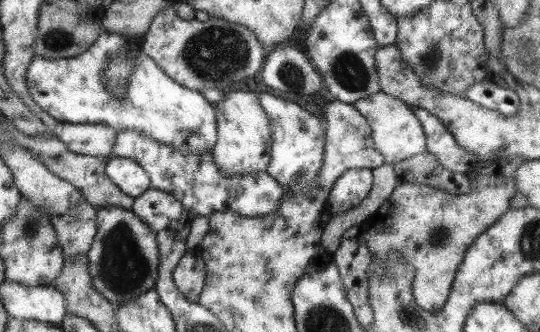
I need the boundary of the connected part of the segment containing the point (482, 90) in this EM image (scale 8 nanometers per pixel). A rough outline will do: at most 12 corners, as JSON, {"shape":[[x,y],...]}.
{"shape":[[488,78],[470,86],[465,96],[503,116],[519,113],[517,90]]}

